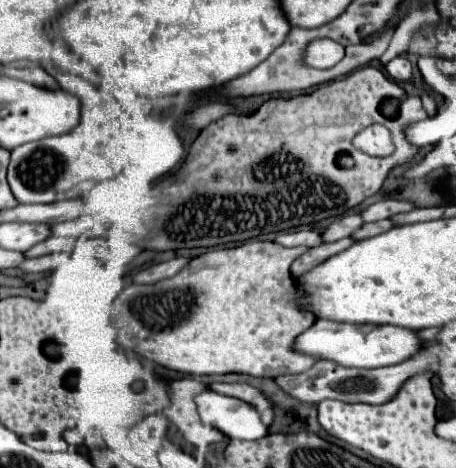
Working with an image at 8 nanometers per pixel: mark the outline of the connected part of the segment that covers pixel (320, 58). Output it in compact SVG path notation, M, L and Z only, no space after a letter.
M328 38L312 40L312 44L308 44L304 52L304 64L312 68L332 68L342 58L344 58L344 46Z

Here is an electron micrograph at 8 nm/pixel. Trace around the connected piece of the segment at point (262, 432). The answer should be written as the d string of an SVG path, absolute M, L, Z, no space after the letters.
M204 390L196 396L200 418L206 424L218 426L228 438L238 440L258 440L268 434L268 426L262 424L258 410L232 396L218 394L214 390Z

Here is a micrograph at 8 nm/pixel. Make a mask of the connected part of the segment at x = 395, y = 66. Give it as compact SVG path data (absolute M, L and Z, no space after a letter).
M396 56L386 64L386 72L394 78L394 80L410 80L412 78L412 68L406 56Z

